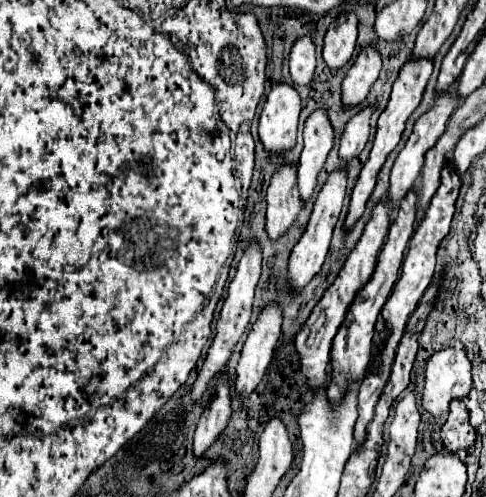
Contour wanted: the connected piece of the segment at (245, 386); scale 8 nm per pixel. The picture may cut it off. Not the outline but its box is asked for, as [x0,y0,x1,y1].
[235,305,281,399]

